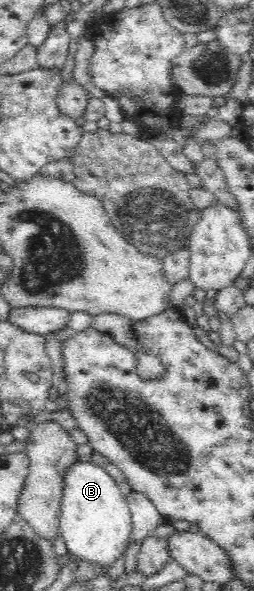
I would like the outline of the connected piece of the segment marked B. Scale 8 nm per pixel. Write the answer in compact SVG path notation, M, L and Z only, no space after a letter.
M75 463L65 474L59 533L69 553L94 566L98 564L109 568L128 548L132 534L132 515L126 496L123 496L113 478L97 464Z

